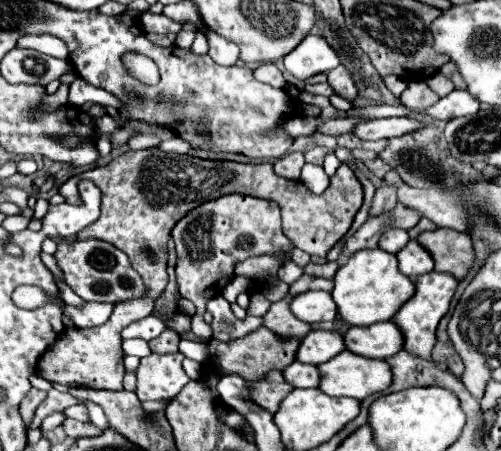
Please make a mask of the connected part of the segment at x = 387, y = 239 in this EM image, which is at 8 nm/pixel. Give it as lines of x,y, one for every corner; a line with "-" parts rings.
390,228
388,232
384,232
378,240
378,248
390,252
390,254
396,254
398,250
402,250
406,246
406,242
410,240
408,232
402,230
402,228

